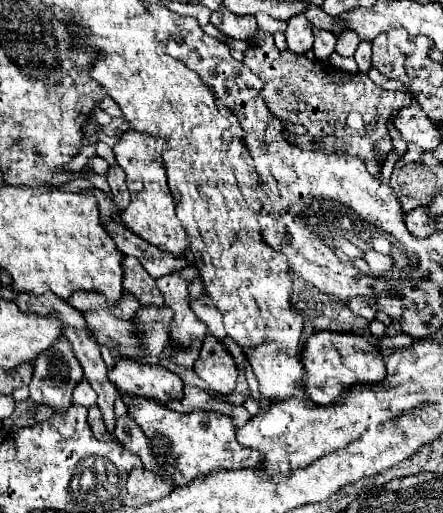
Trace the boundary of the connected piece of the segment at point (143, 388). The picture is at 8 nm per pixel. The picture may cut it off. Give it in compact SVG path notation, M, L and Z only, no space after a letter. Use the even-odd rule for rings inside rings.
M118 359L108 371L108 379L114 383L122 395L138 395L166 403L170 399L180 399L182 379L162 365L146 365L138 361Z

